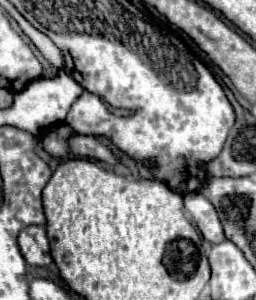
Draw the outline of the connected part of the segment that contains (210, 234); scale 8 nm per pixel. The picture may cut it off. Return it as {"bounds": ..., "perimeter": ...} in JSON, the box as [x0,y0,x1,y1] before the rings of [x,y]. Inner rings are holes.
{"bounds":[183,193,225,243],"perimeter":[[[187,193],[183,195],[183,203],[185,203],[185,209],[191,213],[195,225],[199,227],[199,231],[209,243],[225,241],[223,225],[209,199],[205,199],[201,193]]]}

